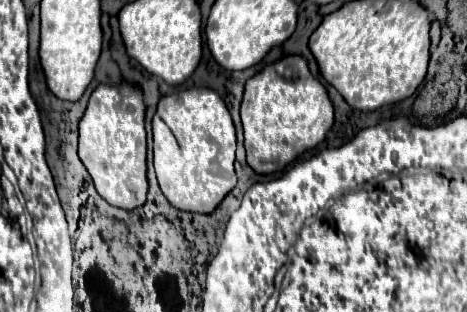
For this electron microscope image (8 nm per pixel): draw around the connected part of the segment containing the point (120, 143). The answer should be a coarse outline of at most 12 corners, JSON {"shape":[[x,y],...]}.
{"shape":[[99,84],[79,158],[123,210],[147,194],[145,96]]}

